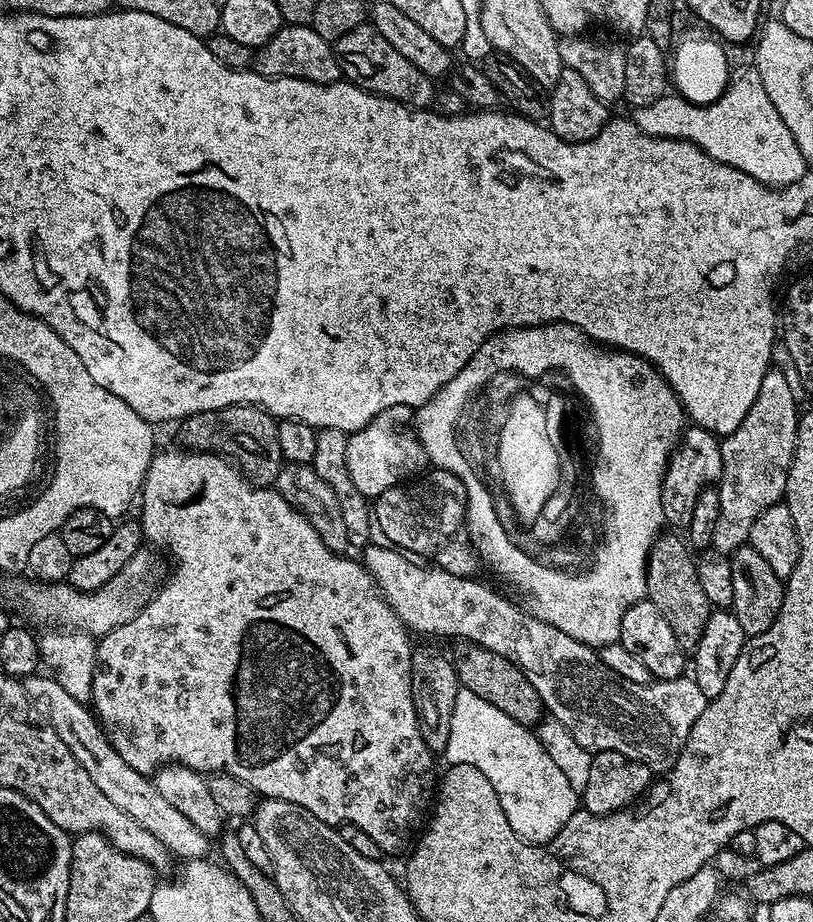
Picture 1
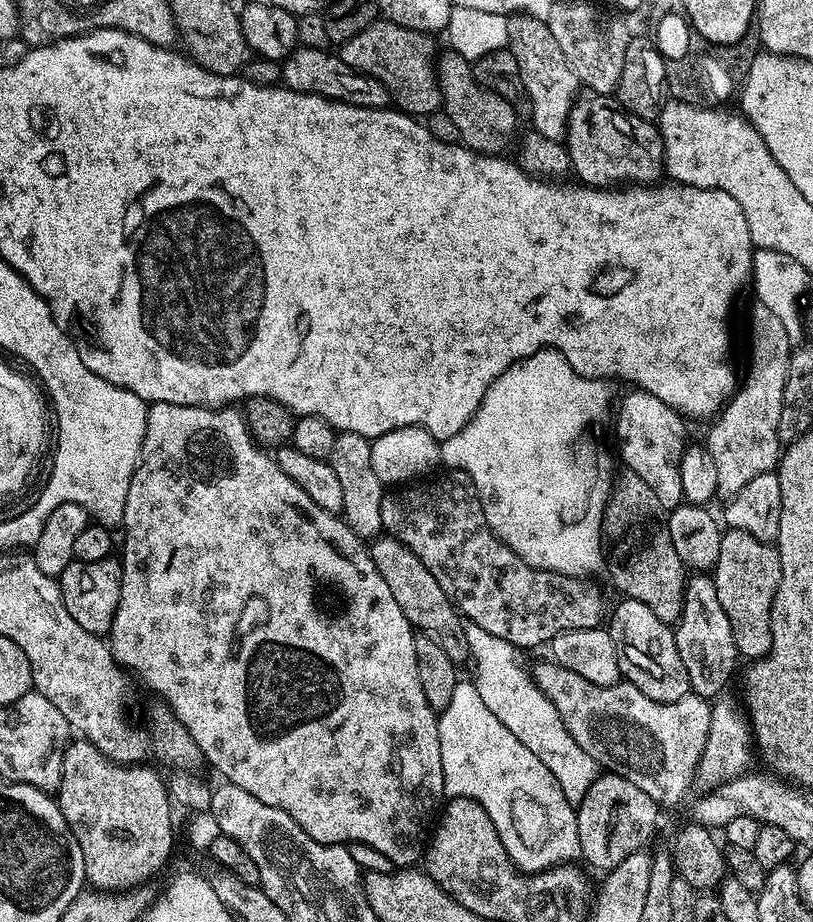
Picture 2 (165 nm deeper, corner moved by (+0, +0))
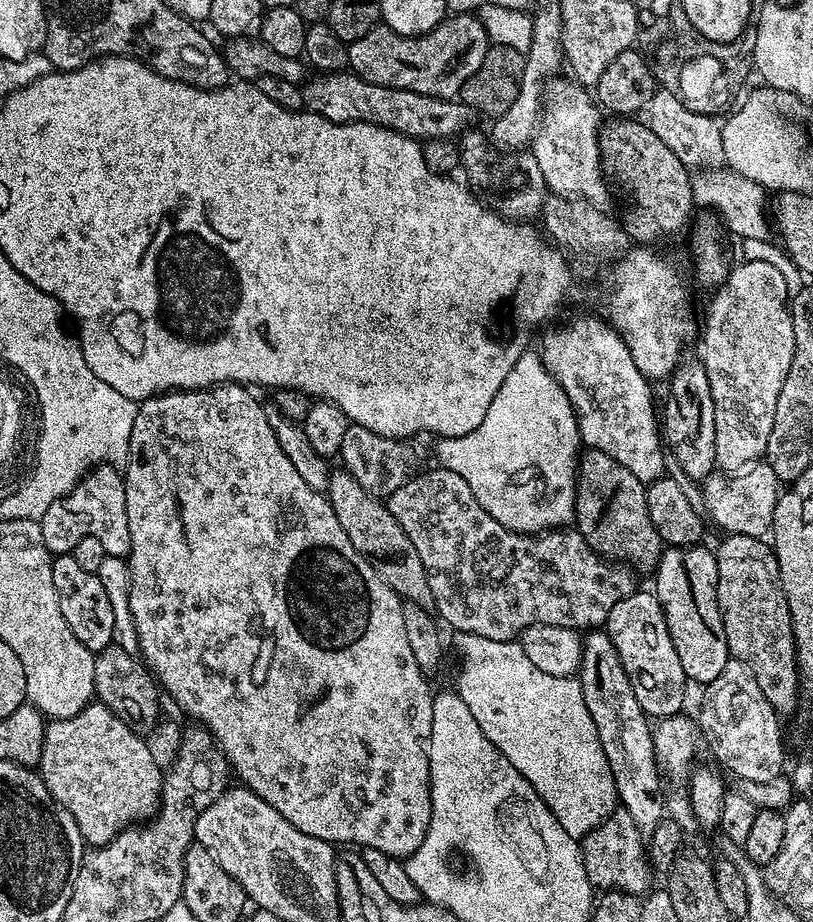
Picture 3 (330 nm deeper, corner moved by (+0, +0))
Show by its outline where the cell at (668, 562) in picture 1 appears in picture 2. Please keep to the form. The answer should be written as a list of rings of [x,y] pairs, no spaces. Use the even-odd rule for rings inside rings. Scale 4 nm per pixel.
[[[631,474],[619,477],[606,502],[603,535],[609,545],[616,544],[610,548],[606,570],[612,574],[612,582],[621,592],[619,595],[643,602],[662,622],[675,625],[684,606],[686,569],[682,558],[678,558],[678,550],[674,550],[674,542],[670,542],[666,510],[642,478]]]

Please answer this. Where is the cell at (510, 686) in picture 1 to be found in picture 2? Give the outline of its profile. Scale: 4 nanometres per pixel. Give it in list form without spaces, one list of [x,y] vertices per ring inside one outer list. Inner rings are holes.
[[[387,534],[371,541],[370,551],[378,574],[382,574],[386,586],[390,586],[390,594],[394,594],[394,602],[398,602],[398,607],[402,609],[402,614],[406,614],[413,629],[419,635],[430,638],[430,642],[435,642],[458,666],[469,663],[470,655],[464,633],[464,620],[456,611],[446,590],[438,586],[438,578],[434,578],[434,574],[430,574],[426,566],[422,566],[422,558],[418,558],[418,554],[410,550],[410,546]]]

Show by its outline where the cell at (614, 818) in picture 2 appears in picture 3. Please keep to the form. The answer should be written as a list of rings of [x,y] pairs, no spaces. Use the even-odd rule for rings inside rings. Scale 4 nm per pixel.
[[[617,807],[615,812],[583,837],[582,851],[586,874],[593,889],[628,892],[634,897],[649,891],[648,883],[652,880],[653,869],[646,859],[646,842],[638,834],[638,826],[634,826],[634,821],[624,808]]]

